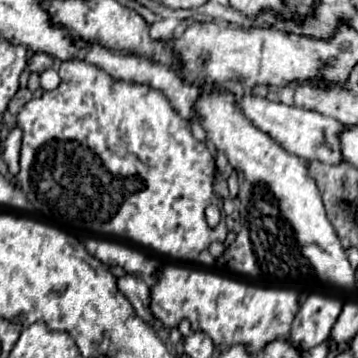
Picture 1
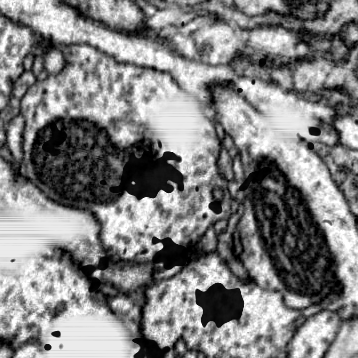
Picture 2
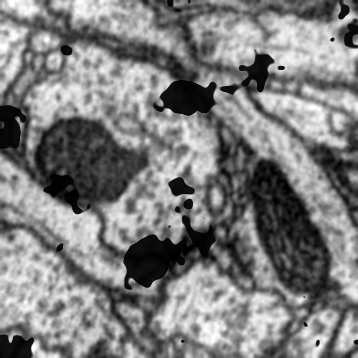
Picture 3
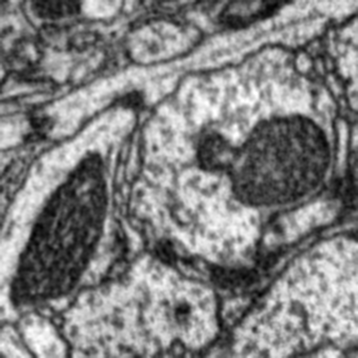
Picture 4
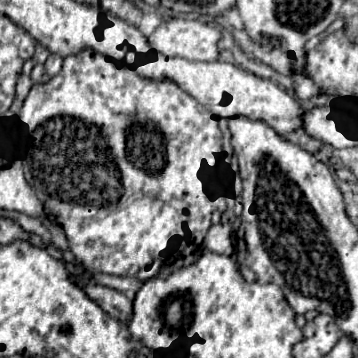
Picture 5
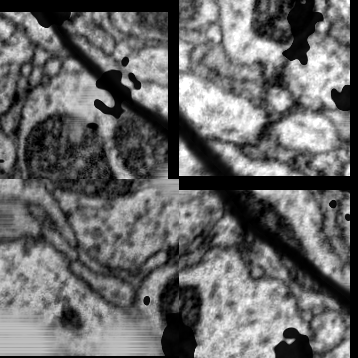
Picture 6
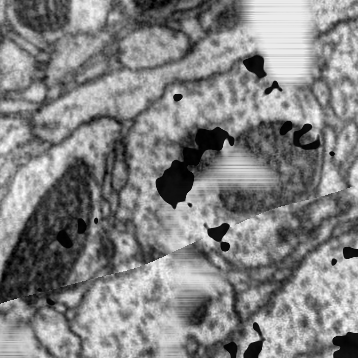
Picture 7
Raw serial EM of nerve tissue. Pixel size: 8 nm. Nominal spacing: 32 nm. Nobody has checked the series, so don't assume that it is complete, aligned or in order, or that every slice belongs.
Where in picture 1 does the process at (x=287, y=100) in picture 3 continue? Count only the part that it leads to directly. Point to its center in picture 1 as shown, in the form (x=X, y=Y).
(x=312, y=135)

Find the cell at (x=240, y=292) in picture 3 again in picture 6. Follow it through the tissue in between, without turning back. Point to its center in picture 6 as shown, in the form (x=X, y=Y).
(x=245, y=332)

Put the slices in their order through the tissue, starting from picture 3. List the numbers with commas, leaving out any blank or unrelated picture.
3, 1, 2, 4, 7, 5, 6

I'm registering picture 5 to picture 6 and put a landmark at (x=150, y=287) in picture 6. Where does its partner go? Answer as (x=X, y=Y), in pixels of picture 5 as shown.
(x=143, y=297)

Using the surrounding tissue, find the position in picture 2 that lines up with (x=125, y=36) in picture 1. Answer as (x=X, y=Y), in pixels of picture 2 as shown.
(x=128, y=23)

